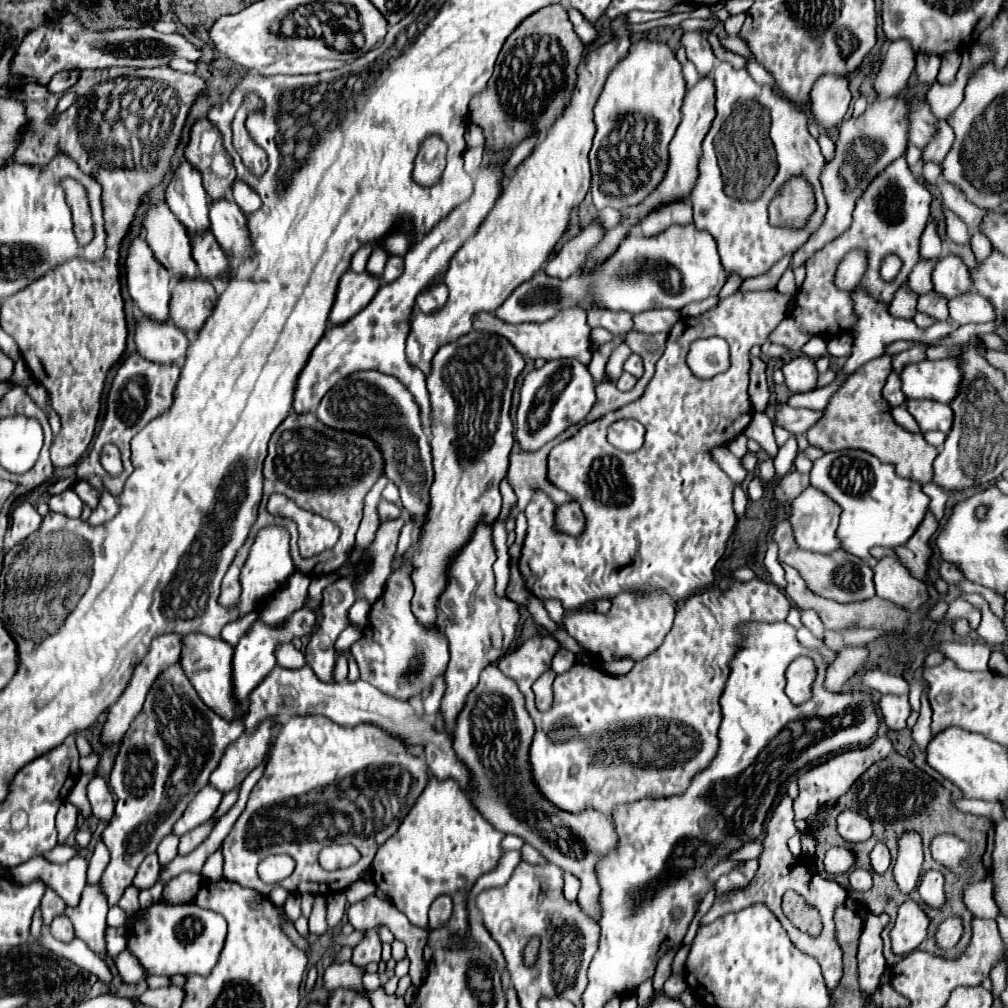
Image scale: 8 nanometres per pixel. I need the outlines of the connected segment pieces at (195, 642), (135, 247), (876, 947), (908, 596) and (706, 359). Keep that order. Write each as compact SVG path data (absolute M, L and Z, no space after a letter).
M188 633L182 637L182 653L180 667L184 675L190 679L192 687L200 695L200 699L212 707L220 717L232 721L242 717L240 705L232 705L232 697L228 697L228 689L232 689L232 681L228 673L232 673L232 647L222 637L208 637L204 633Z
M136 237L128 247L126 257L126 285L130 297L138 303L146 317L168 319L170 275L164 265L156 261L152 249L142 237Z
M868 913L864 931L858 945L858 981L860 991L866 997L872 997L874 991L880 987L880 977L886 969L886 959L882 955L882 931L890 923L890 917L886 913L874 915Z
M884 557L874 569L876 595L904 607L910 613L920 611L928 603L928 589L916 581L894 557Z
M720 337L694 341L688 351L688 367L700 379L710 379L728 369L728 345Z

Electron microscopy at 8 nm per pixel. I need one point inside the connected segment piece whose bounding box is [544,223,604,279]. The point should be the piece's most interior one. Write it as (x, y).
(565, 262)

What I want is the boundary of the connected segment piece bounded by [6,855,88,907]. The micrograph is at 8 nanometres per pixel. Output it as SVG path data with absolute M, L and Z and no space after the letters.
M82 855L70 859L64 865L54 865L44 857L34 857L24 865L9 869L6 877L23 885L40 879L48 887L52 887L66 905L76 907L86 885L86 869L88 861Z

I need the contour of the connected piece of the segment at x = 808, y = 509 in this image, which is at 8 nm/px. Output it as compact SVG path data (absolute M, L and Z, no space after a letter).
M816 487L804 489L804 493L792 503L790 523L796 543L804 551L830 553L840 549L840 541L836 541L838 519L840 505L830 497L824 497Z

